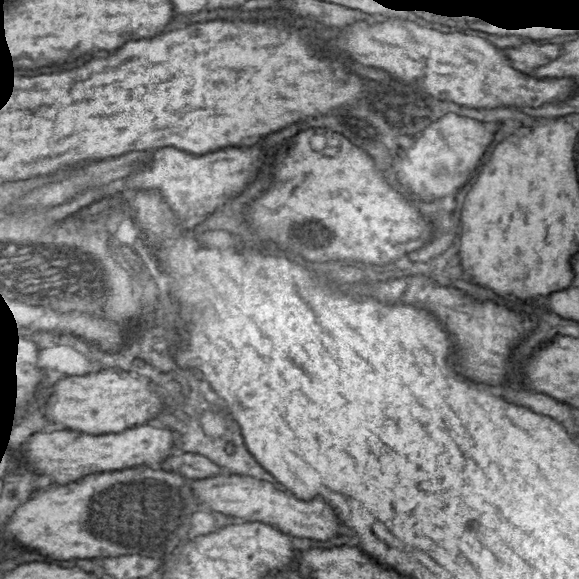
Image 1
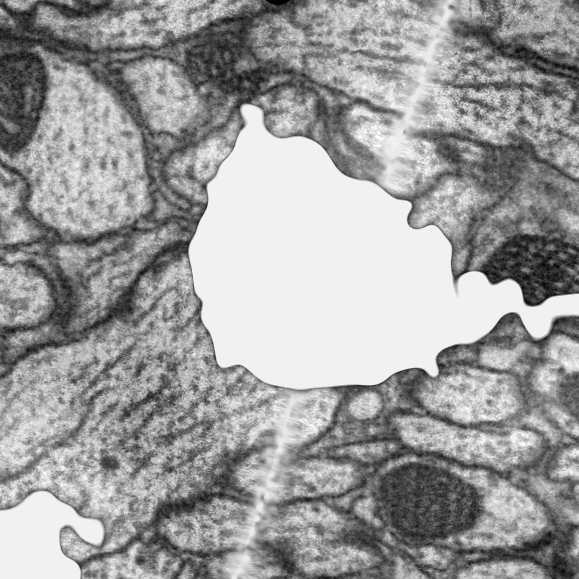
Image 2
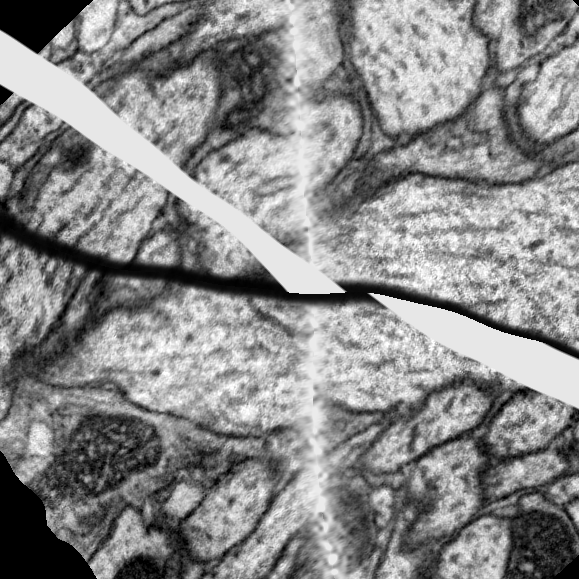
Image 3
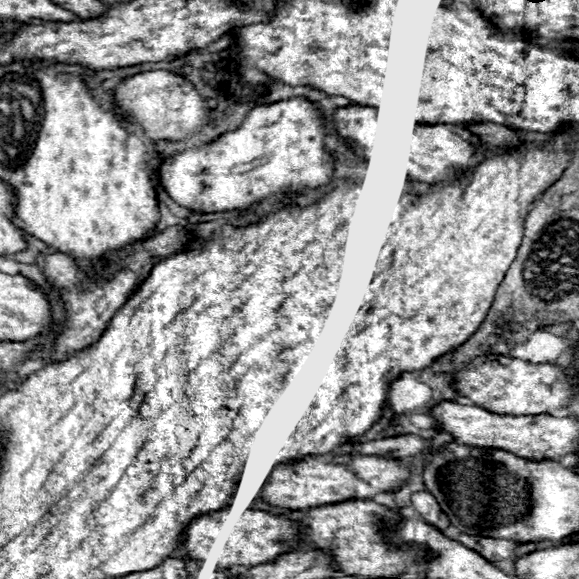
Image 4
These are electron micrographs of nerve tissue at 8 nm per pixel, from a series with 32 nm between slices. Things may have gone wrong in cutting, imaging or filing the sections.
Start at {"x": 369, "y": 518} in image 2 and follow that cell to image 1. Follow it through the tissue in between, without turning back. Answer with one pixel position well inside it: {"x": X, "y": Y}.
{"x": 202, "y": 524}

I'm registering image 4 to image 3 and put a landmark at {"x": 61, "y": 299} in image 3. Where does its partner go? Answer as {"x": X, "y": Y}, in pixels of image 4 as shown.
{"x": 518, "y": 122}

